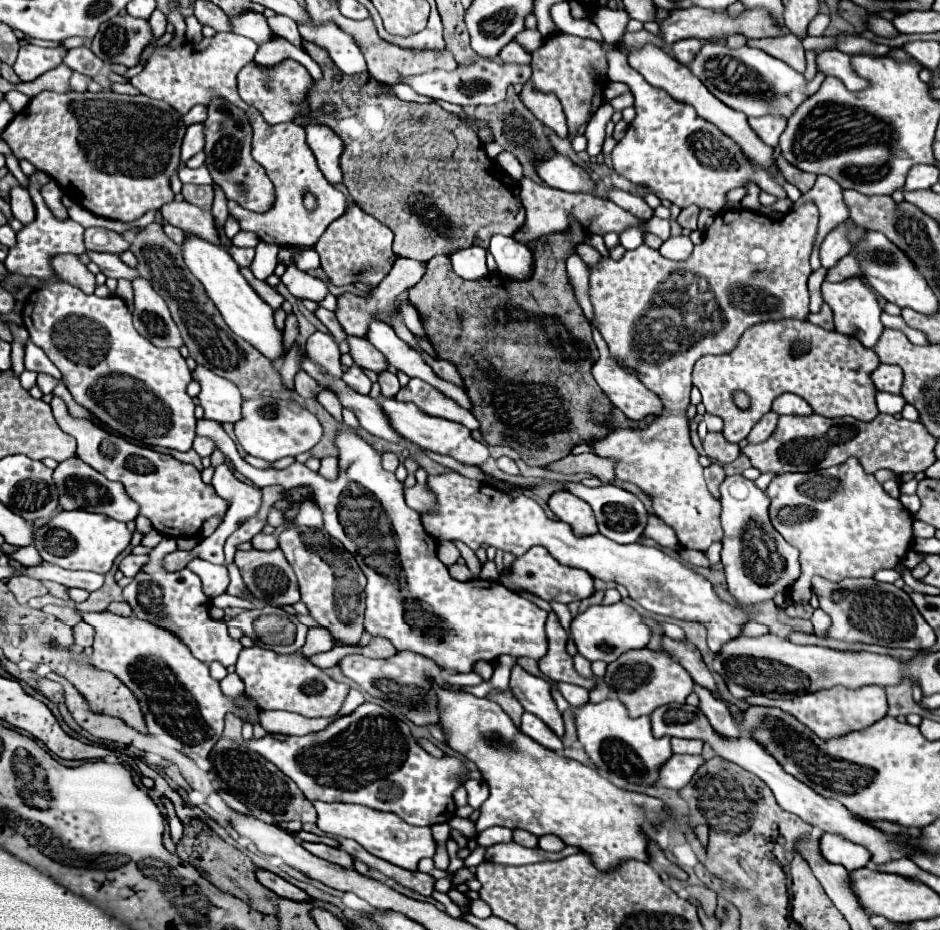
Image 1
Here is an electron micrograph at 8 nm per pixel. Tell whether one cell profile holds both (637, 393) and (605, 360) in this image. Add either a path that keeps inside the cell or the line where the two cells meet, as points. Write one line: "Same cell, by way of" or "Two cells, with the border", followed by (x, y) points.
Same cell, by way of (612, 382)

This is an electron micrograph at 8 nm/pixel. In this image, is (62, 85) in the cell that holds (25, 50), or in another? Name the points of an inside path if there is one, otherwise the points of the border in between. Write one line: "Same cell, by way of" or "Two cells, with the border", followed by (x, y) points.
Two cells, with the border (30, 83), (41, 77), (46, 71), (55, 69), (63, 62)

